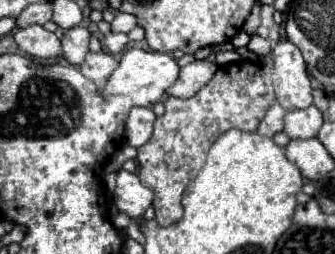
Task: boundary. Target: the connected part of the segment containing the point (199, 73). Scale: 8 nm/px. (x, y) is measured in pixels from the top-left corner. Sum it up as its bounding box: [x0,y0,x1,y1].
[167,61,219,97]

